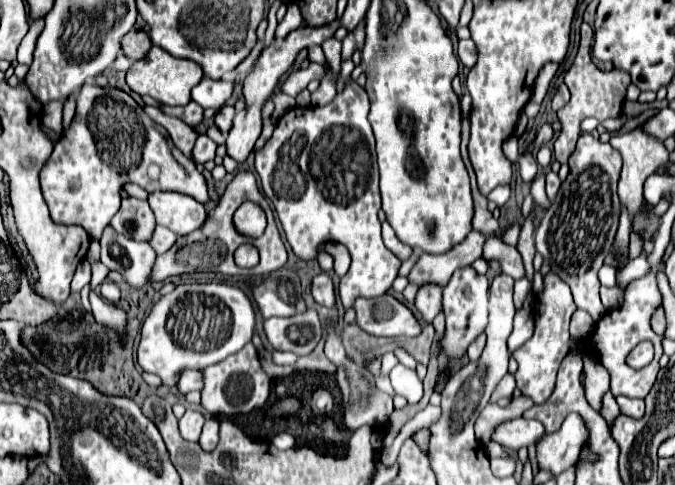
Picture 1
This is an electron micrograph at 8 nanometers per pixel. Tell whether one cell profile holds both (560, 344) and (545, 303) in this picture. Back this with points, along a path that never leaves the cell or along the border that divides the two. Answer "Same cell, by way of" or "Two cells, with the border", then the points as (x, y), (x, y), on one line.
Same cell, by way of (556, 324)

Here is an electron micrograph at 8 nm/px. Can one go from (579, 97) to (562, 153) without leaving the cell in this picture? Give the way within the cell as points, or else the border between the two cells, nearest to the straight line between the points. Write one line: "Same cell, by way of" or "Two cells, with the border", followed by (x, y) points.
Same cell, by way of (575, 125)

